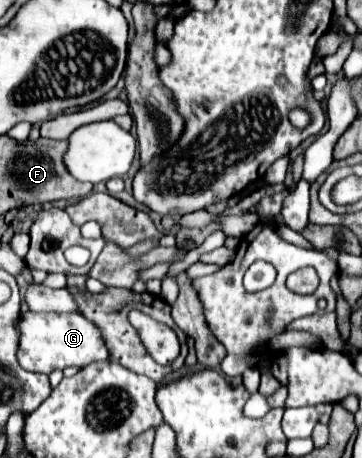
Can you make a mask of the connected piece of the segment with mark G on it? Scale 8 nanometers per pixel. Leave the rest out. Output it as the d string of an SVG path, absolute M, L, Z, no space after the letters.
M28 311L18 321L20 327L20 349L18 349L18 361L26 371L38 371L44 375L50 375L56 369L64 367L86 367L92 361L108 361L110 351L106 347L106 341L100 333L100 329L88 321L82 313L32 313Z

